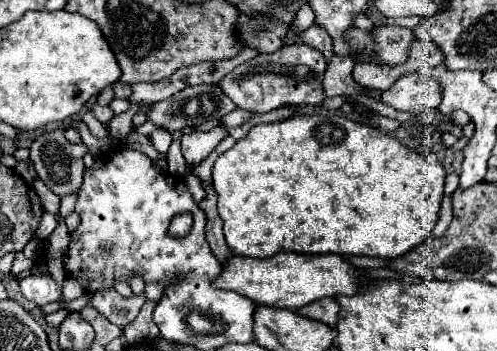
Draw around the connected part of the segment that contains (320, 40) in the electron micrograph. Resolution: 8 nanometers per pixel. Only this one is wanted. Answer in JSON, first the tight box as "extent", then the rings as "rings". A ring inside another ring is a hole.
{"extent":[299,25,333,63],"rings":[[[311,25],[307,31],[299,33],[299,41],[305,43],[305,45],[315,47],[317,51],[321,51],[323,57],[325,57],[325,63],[331,63],[331,57],[333,57],[333,43],[331,43],[327,31],[321,31],[321,27]]]}

